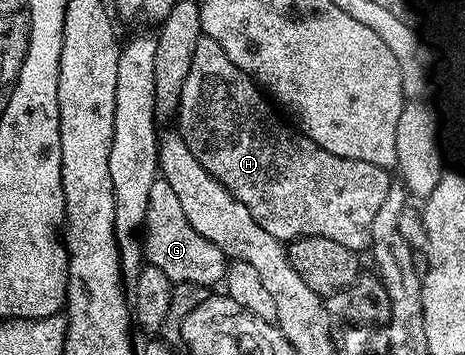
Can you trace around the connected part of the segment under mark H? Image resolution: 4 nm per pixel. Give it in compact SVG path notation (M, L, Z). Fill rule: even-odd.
M201 35L190 58L190 74L186 74L178 109L178 131L186 146L190 146L190 154L206 166L206 170L235 200L254 214L254 222L258 222L266 234L274 234L274 238L281 242L317 235L363 253L372 243L370 226L374 226L374 214L378 214L378 206L382 206L388 193L389 169L330 154L330 150L318 146L303 132L293 131L291 127L283 128L271 107L273 105L256 81L226 58L226 50L222 50L214 38Z

